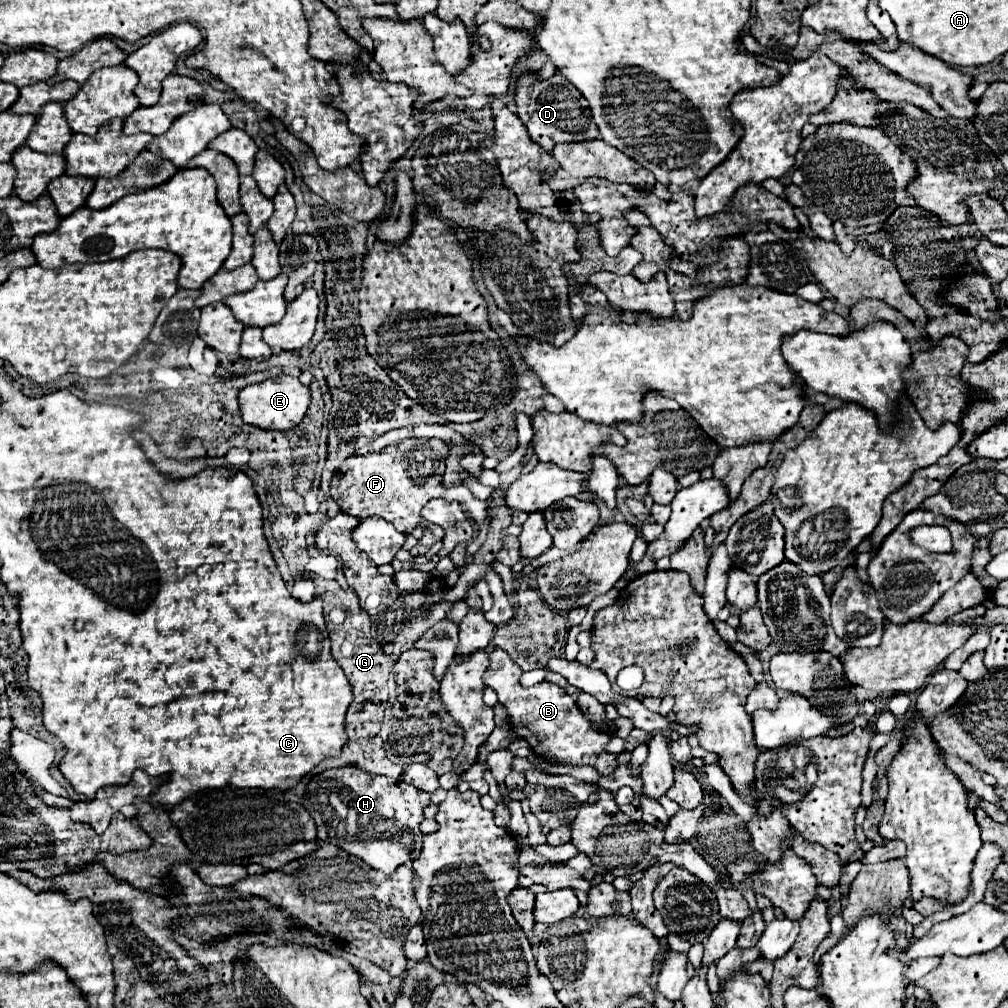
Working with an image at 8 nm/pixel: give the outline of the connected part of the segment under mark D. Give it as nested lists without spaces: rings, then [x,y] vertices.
[[[526,72],[518,76],[514,98],[518,118],[522,118],[522,122],[526,124],[530,138],[544,150],[552,150],[552,146],[558,142],[580,142],[598,138],[598,128],[592,120],[588,102],[564,76],[540,80],[538,72]]]

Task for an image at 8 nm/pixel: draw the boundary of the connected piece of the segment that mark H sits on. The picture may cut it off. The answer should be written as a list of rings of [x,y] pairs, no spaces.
[[[356,766],[328,768],[308,780],[302,806],[318,824],[318,840],[340,846],[368,866],[392,874],[396,866],[410,862],[422,848],[422,810],[430,804],[430,794],[406,784],[362,772]]]

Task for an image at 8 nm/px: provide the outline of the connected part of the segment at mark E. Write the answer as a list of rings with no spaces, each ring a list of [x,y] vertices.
[[[280,374],[260,384],[250,384],[242,388],[238,394],[238,400],[240,400],[242,420],[246,424],[252,424],[264,430],[290,430],[300,424],[300,420],[304,418],[310,406],[310,388],[290,374]]]

